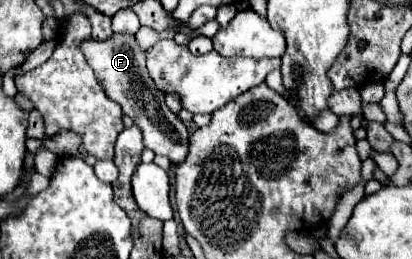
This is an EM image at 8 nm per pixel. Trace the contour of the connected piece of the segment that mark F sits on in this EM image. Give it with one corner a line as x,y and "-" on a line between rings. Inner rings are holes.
111,35
105,41
87,39
81,47
87,63
95,71
103,91
109,99
117,101
125,115
133,119
133,123
143,131
145,147
157,155
165,155
171,163
179,163
187,157
189,149
189,133
181,119
171,113
165,105
165,95
155,87
151,81
147,67
145,67
145,51
137,45
133,35

